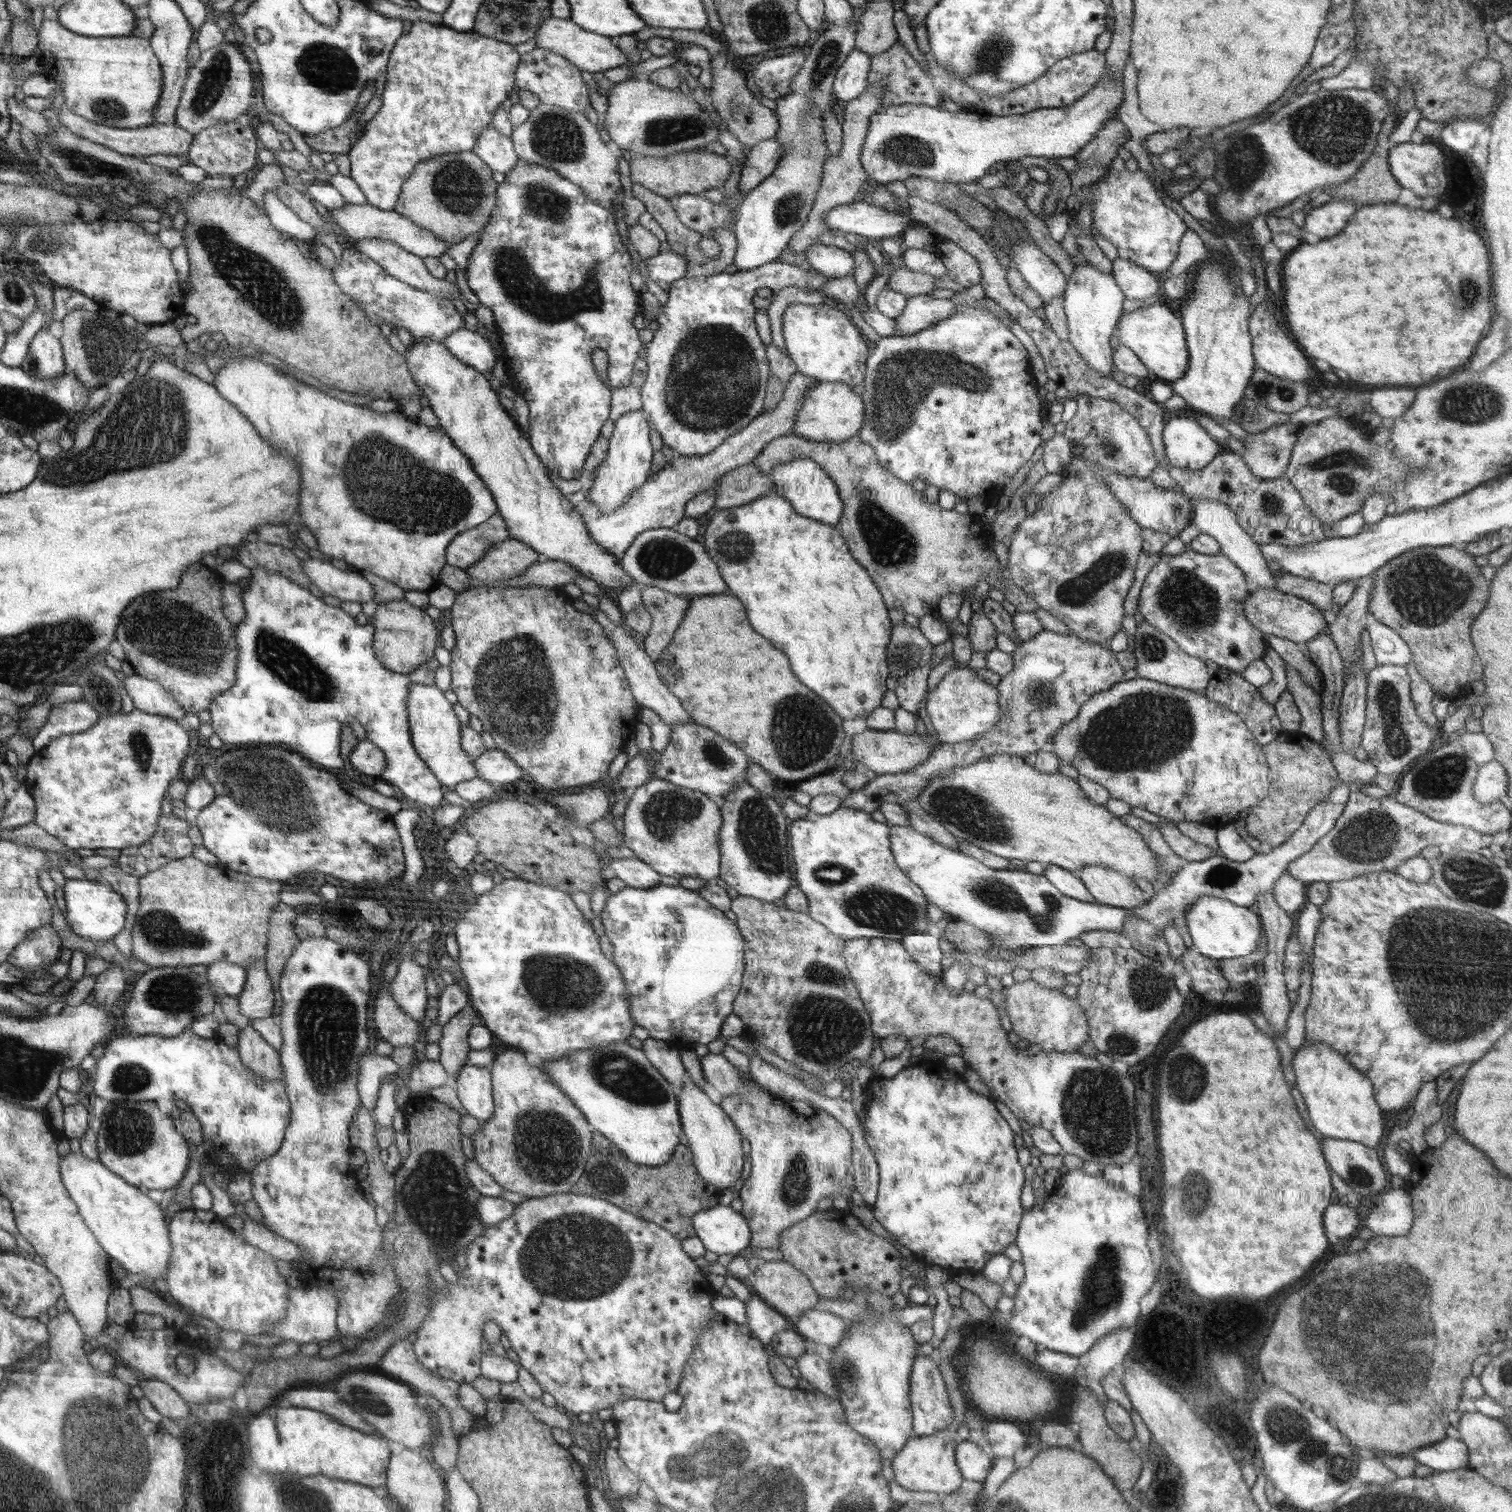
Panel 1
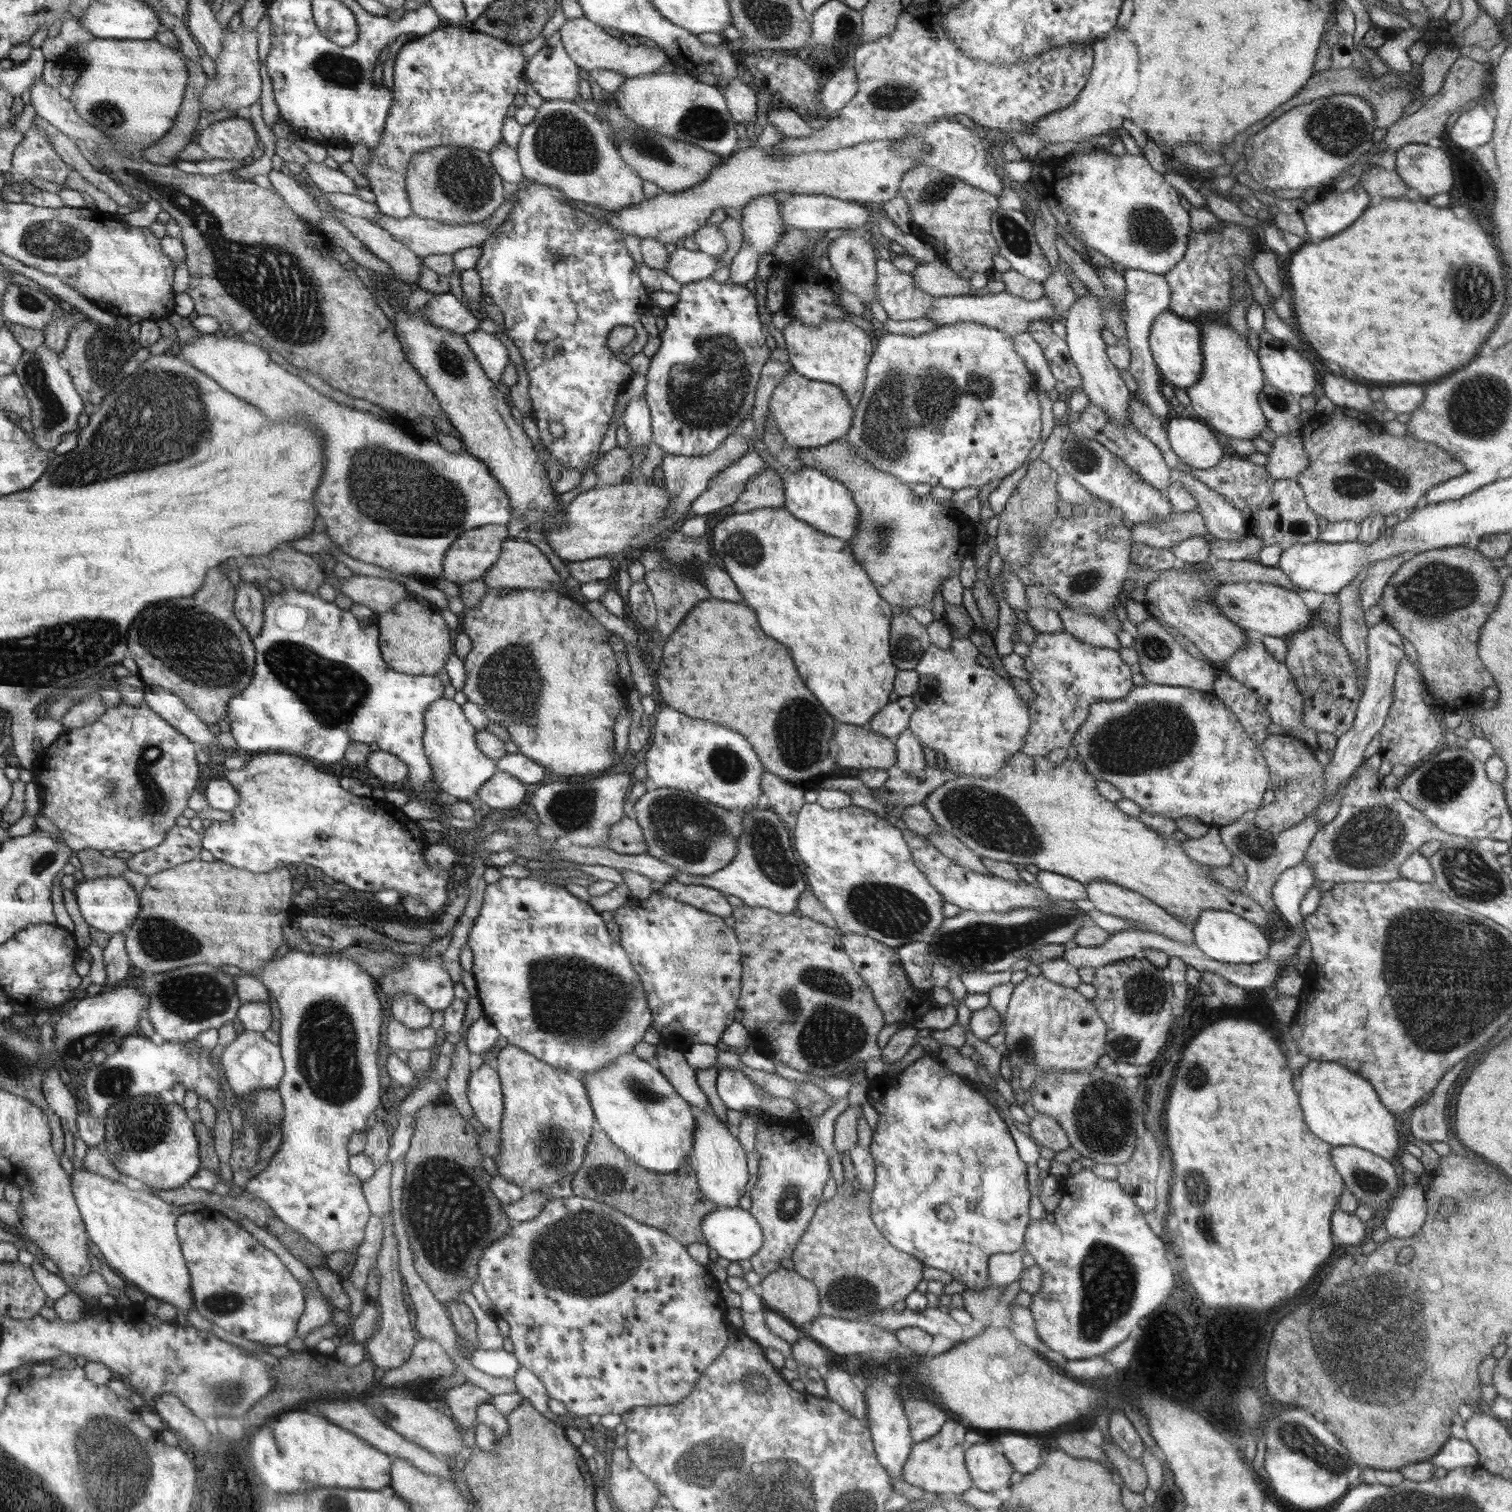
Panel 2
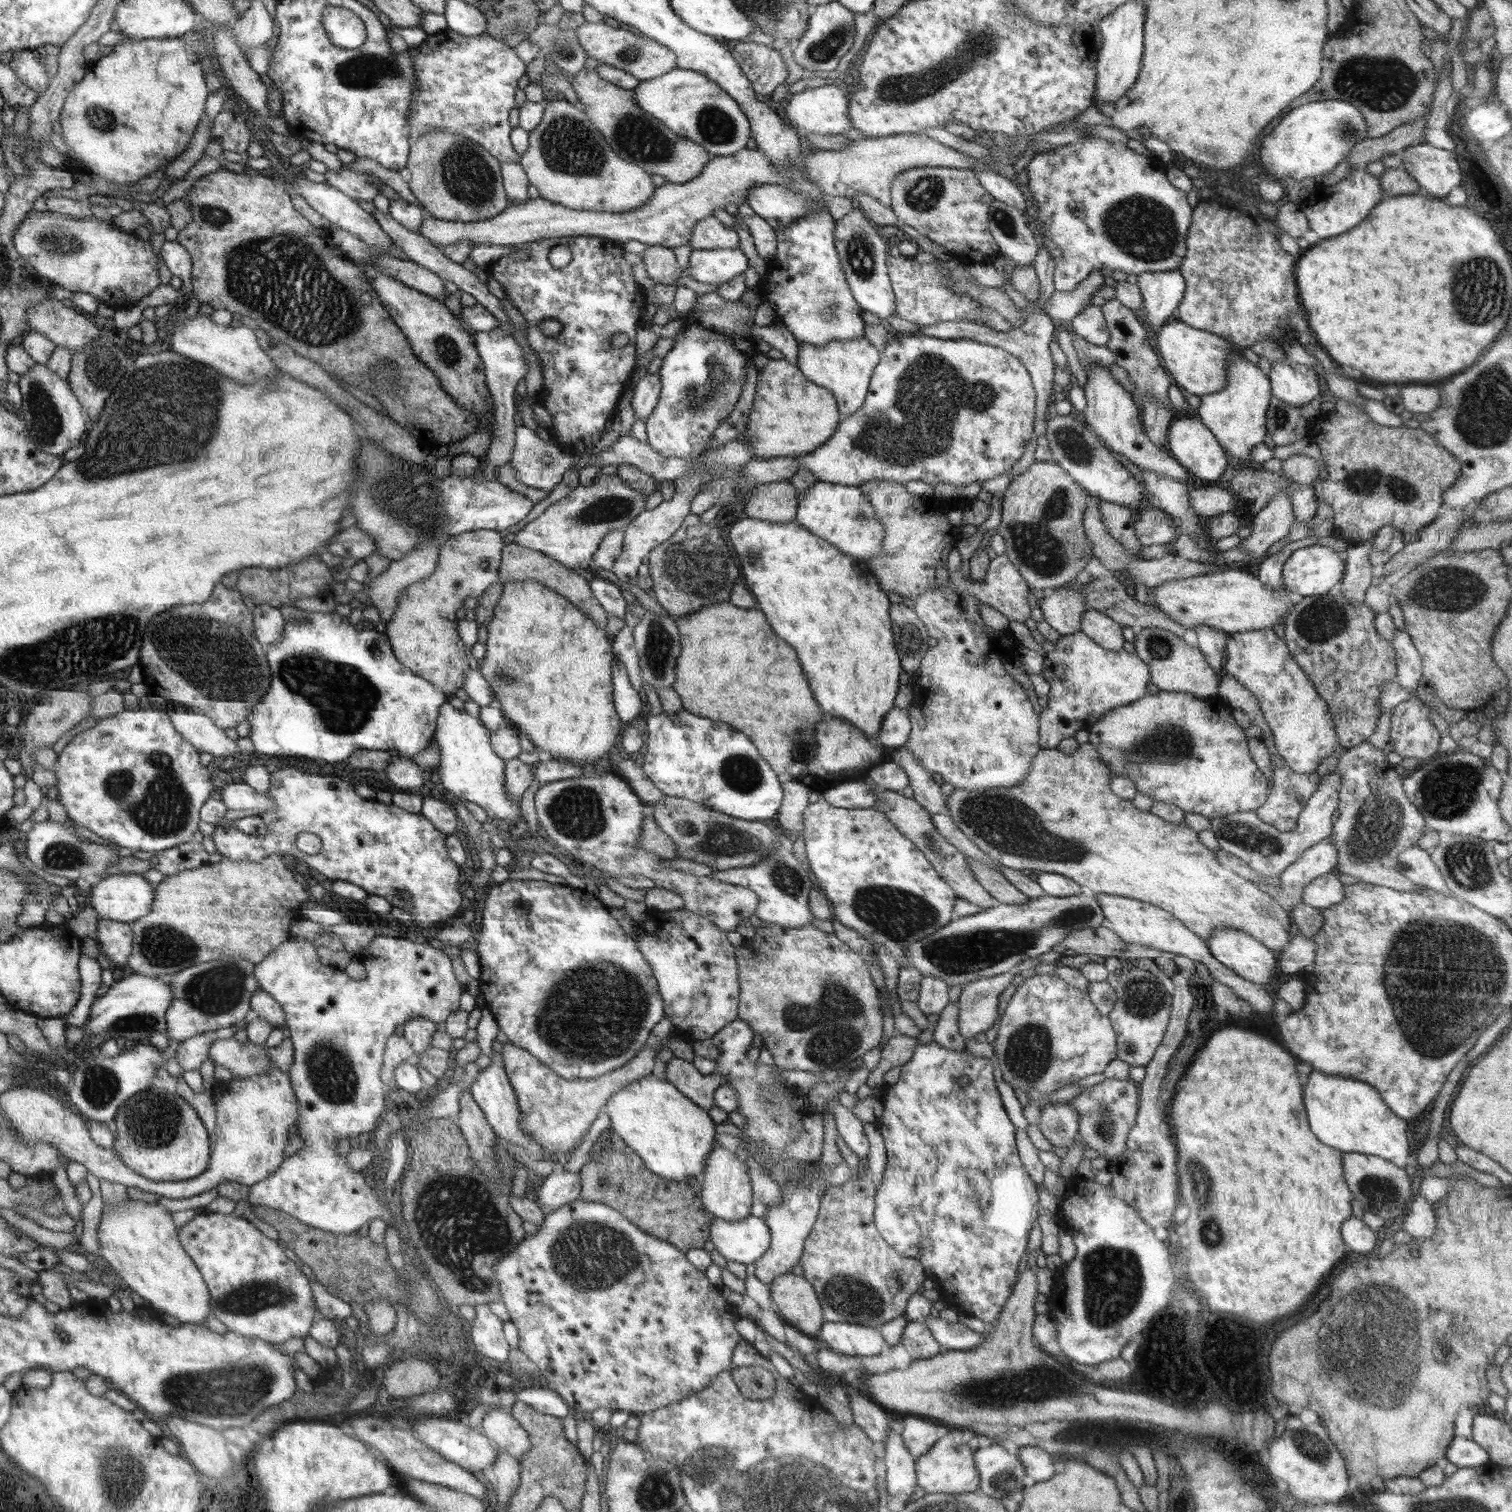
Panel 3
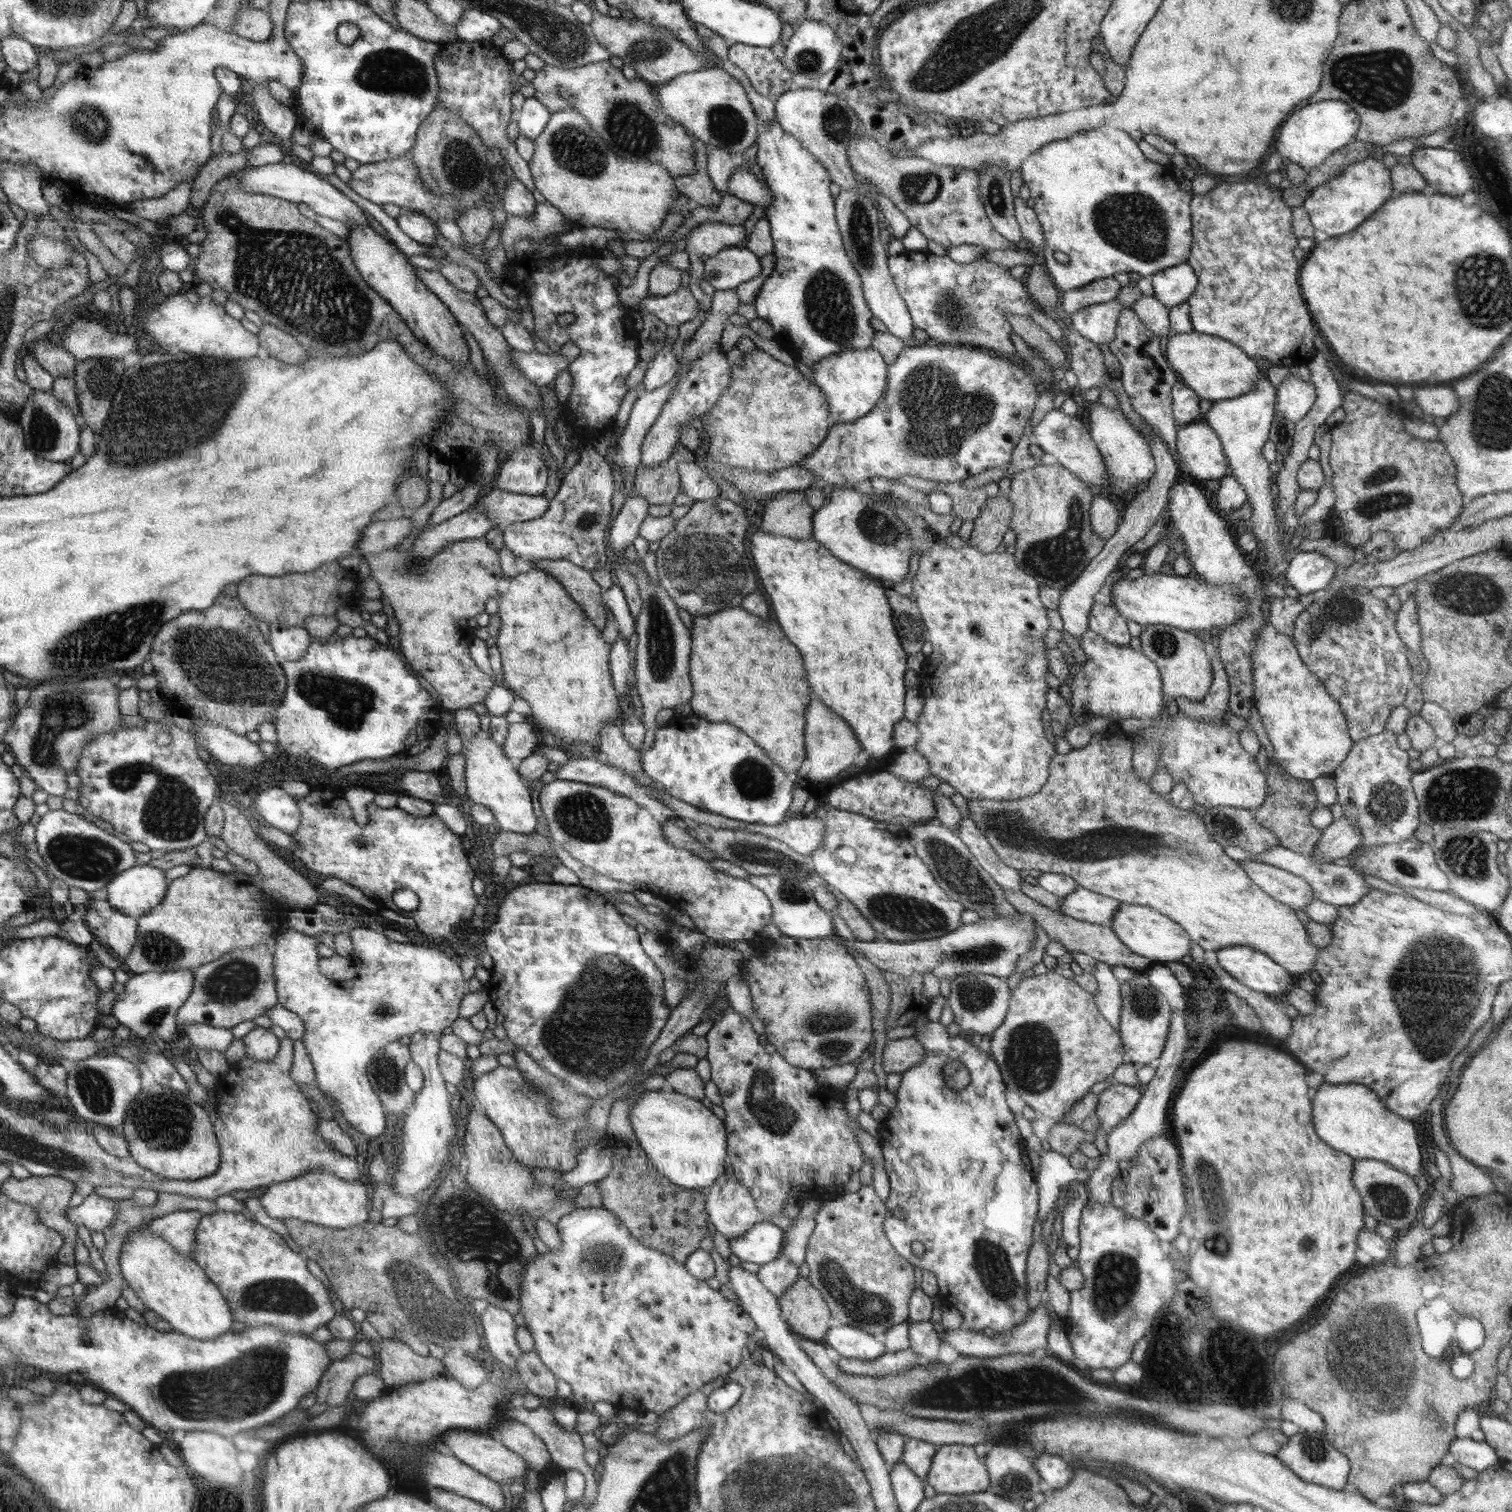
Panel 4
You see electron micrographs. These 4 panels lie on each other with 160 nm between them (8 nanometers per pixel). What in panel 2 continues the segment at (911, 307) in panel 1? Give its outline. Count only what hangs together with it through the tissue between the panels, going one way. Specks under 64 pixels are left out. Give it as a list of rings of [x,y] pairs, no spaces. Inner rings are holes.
[[[1006,290],[994,292],[992,295],[974,296],[974,295],[960,295],[960,296],[941,296],[935,297],[931,309],[925,316],[926,320],[931,320],[939,326],[954,324],[955,322],[977,322],[991,326],[1001,330],[1008,336],[1020,336],[1026,332],[1030,323],[1035,320],[1043,321],[1063,321],[1066,313],[1059,316],[1053,308],[1053,304],[1047,296],[1043,296],[1038,300],[1028,301],[1026,299],[1014,296]]]

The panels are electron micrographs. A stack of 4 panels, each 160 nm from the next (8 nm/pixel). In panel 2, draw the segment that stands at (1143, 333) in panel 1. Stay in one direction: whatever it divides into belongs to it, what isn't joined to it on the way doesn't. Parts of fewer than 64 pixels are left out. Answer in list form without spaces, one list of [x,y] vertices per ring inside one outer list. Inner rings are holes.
[[[1172,311],[1161,312],[1152,323],[1148,343],[1164,382],[1175,388],[1191,387],[1197,383],[1203,371],[1203,350],[1200,329],[1196,322],[1182,318]]]

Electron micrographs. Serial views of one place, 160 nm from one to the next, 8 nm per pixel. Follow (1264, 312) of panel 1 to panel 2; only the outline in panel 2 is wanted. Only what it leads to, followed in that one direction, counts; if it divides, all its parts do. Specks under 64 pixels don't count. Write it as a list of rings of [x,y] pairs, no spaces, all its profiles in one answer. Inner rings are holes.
[[[1266,329],[1259,334],[1258,358],[1268,384],[1298,398],[1312,394],[1316,372],[1297,348],[1272,337]]]

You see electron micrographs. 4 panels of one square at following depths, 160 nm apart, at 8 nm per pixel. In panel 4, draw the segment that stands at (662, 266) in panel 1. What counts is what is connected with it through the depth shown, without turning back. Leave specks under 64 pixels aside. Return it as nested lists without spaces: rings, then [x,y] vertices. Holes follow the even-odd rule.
[[[728,247],[718,251],[714,256],[706,257],[703,260],[702,279],[709,282],[715,290],[735,289],[739,284],[748,282],[751,278],[759,275],[761,271],[760,259],[751,250],[746,248]]]

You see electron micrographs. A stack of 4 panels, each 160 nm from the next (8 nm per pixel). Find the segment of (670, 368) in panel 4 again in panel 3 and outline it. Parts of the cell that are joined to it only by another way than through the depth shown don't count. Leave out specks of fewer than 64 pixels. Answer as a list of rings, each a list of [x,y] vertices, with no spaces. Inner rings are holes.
[[[647,373],[635,383],[631,398],[635,420],[646,420],[652,414],[660,398],[660,391],[661,384],[656,373]]]

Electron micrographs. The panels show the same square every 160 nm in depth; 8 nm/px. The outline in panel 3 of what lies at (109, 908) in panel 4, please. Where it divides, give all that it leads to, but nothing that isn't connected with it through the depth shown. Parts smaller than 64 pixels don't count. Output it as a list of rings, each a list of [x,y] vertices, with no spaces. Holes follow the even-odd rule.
[[[99,918],[96,942],[112,962],[112,969],[126,964],[134,944],[132,924]]]

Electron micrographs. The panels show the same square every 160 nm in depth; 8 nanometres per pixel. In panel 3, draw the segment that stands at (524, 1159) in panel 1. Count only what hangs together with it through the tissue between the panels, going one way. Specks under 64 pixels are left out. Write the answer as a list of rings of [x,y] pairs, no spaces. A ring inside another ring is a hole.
[[[672,1030],[666,1039],[650,1042],[648,1047],[645,1047],[630,1063],[594,1080],[565,1080],[526,1049],[511,1043],[503,1044],[501,1053],[503,1067],[511,1078],[512,1086],[519,1096],[518,1104],[522,1109],[520,1125],[523,1131],[531,1134],[531,1139],[541,1146],[543,1160],[566,1161],[572,1150],[588,1134],[588,1128],[600,1114],[600,1108],[628,1085],[652,1074],[658,1052],[678,1034]]]

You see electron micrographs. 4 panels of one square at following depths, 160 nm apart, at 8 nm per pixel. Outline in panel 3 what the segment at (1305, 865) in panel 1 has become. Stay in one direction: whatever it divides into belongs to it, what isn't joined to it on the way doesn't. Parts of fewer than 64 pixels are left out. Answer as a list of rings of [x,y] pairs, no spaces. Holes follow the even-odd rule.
[[[1369,741],[1347,749],[1337,762],[1336,772],[1341,776],[1338,818],[1334,820],[1329,840],[1338,851],[1335,872],[1358,878],[1358,882],[1391,888],[1398,892],[1417,891],[1420,887],[1397,871],[1398,855],[1412,848],[1428,829],[1419,808],[1412,804],[1403,789],[1403,779],[1395,767],[1388,764],[1382,748],[1374,748]]]

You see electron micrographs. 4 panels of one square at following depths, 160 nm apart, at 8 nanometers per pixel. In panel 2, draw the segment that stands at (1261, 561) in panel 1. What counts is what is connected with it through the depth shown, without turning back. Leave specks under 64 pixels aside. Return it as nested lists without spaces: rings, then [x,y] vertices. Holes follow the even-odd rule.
[[[1173,469],[1172,480],[1180,481],[1189,490],[1191,497],[1197,502],[1197,511],[1204,517],[1207,532],[1214,539],[1238,542],[1250,533],[1242,511],[1201,480],[1187,472]]]

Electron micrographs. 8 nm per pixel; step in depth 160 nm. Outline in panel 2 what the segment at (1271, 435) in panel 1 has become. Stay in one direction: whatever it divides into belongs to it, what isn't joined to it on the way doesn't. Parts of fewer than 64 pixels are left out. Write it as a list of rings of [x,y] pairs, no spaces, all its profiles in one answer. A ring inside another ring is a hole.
[[[1286,433],[1285,435],[1278,435],[1272,442],[1271,447],[1272,450],[1265,454],[1268,459],[1265,464],[1265,469],[1268,471],[1268,474],[1272,478],[1276,479],[1294,479],[1296,478],[1302,471],[1307,469],[1309,465],[1308,457],[1306,456],[1304,445],[1302,444],[1301,436],[1294,433]]]

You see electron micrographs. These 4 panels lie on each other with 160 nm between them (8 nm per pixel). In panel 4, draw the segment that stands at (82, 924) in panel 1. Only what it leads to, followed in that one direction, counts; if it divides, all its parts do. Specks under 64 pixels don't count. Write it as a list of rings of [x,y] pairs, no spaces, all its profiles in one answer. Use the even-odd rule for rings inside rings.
[[[137,864],[115,876],[104,890],[116,909],[137,919],[163,902],[170,882],[164,870]]]

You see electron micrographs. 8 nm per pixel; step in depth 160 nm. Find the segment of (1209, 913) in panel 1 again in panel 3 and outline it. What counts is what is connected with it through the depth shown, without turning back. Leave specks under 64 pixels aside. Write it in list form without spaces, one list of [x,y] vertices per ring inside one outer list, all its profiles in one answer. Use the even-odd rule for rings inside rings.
[[[1217,928],[1207,947],[1218,962],[1250,982],[1263,985],[1274,974],[1278,954],[1239,928]]]

